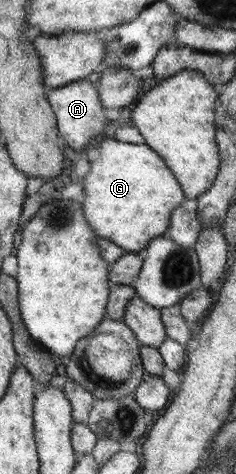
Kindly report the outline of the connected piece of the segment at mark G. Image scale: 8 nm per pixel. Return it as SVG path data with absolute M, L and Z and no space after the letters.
M104 140L100 158L84 178L84 214L94 232L121 246L126 253L143 254L148 243L168 230L174 210L185 201L180 183L164 160L144 144Z

